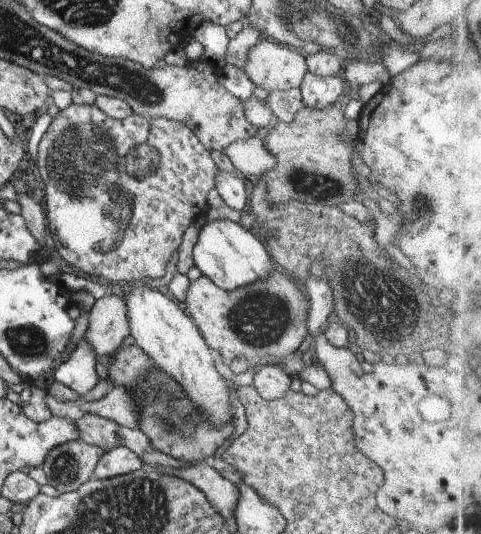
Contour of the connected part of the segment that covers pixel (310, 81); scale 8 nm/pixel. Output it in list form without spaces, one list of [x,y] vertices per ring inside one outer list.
[[[309,71],[304,74],[298,88],[303,105],[315,110],[323,110],[333,105],[342,93],[348,91],[340,74],[318,77]]]

